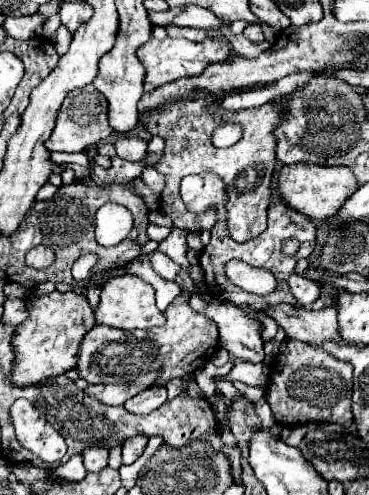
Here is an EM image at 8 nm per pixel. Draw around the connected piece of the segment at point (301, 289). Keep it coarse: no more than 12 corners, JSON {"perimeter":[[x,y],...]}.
{"perimeter":[[291,274],[291,294],[301,306],[309,306],[319,298],[317,282]]}

